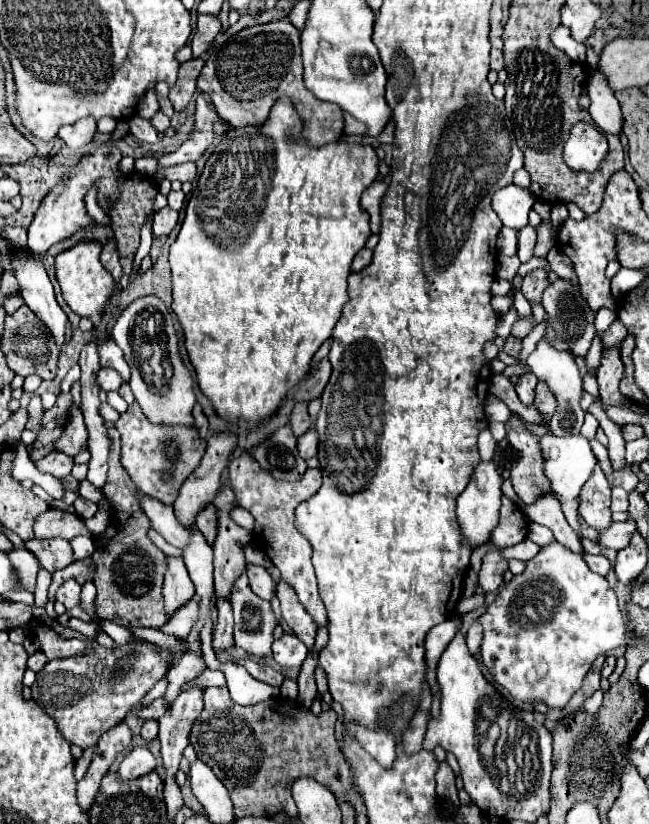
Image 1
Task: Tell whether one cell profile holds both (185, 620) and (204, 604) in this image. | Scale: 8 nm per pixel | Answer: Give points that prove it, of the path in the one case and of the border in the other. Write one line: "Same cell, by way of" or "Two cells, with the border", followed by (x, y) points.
Two cells, with the border (186, 637), (193, 631), (196, 622), (199, 620), (200, 612), (198, 602)

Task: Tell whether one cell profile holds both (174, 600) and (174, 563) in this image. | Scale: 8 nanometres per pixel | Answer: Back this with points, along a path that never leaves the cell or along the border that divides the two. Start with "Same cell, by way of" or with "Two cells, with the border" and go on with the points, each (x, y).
Same cell, by way of (175, 584)

